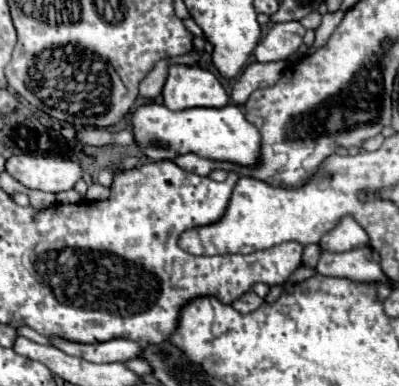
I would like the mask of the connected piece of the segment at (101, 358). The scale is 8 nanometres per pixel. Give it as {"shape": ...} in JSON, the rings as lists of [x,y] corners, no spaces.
{"shape":[[[51,339],[51,343],[65,351],[67,355],[83,357],[91,363],[115,363],[115,361],[129,361],[137,359],[143,353],[143,347],[137,341],[127,341],[127,339],[111,339],[105,343],[93,343],[93,345],[81,345],[81,343],[71,343],[65,339]]]}

